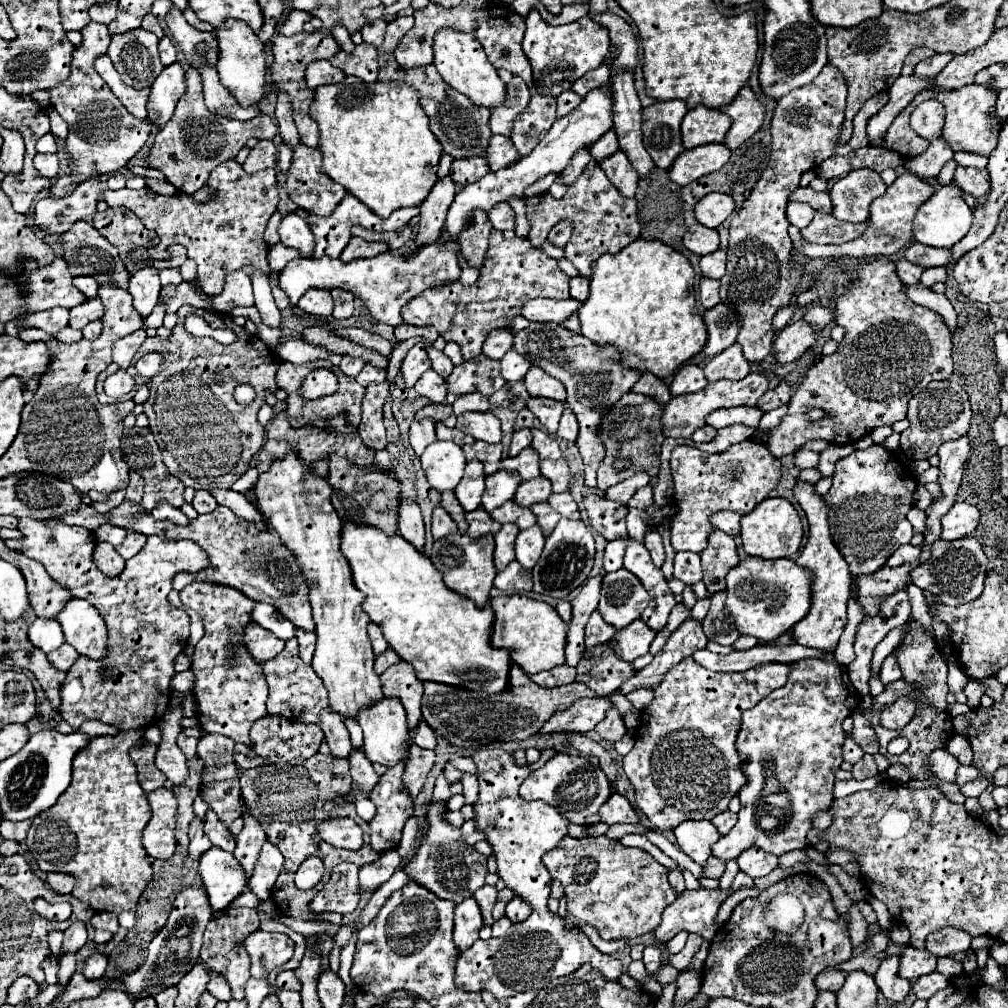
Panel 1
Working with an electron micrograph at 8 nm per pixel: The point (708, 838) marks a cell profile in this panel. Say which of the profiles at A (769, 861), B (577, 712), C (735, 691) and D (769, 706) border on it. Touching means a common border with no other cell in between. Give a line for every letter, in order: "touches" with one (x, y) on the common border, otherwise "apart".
A: apart
B: apart
C: touches (691, 819)
D: touches (714, 843)

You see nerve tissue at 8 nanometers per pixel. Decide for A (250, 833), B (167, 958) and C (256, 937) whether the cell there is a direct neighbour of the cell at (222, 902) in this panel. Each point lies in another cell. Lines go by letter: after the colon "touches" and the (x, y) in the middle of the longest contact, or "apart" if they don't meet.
A: touches (240, 865)
B: touches (207, 897)
C: apart

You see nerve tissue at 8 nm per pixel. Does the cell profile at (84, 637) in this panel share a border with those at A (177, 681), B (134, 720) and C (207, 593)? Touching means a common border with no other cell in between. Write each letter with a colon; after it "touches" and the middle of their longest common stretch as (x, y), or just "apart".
A: apart
B: touches (100, 617)
C: apart

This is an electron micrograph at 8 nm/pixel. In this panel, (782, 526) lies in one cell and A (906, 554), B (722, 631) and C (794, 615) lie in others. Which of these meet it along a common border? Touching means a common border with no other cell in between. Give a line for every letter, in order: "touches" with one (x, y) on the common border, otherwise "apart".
A: apart
B: apart
C: touches (769, 558)

